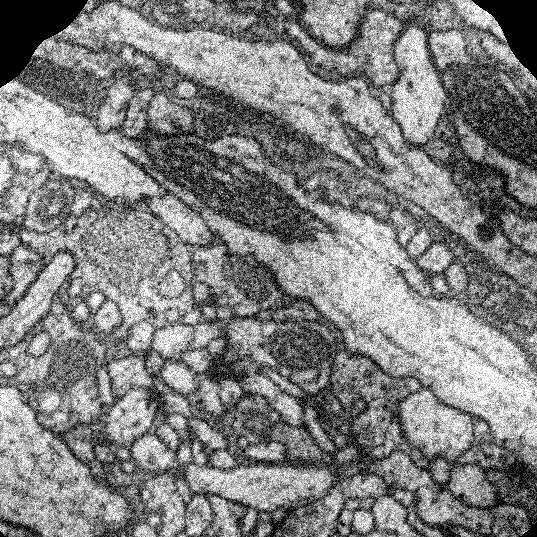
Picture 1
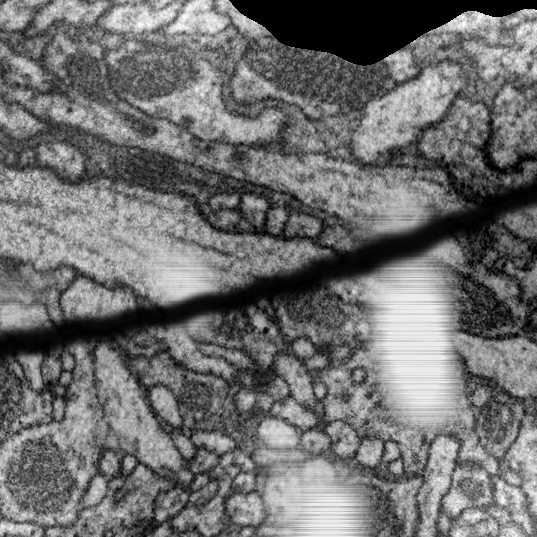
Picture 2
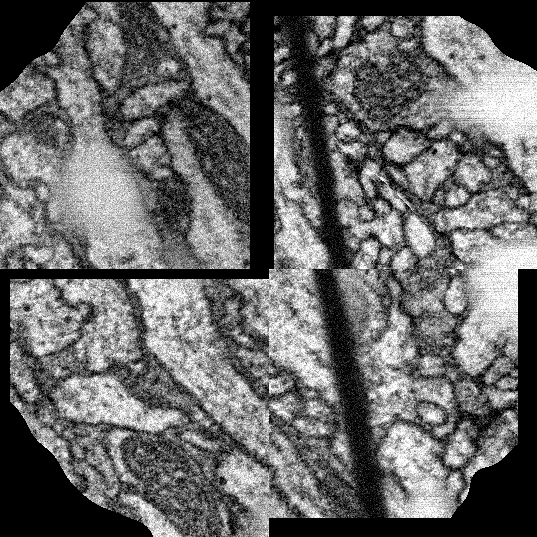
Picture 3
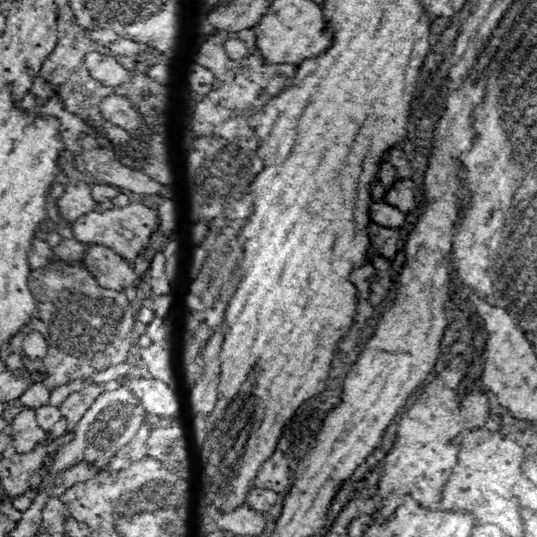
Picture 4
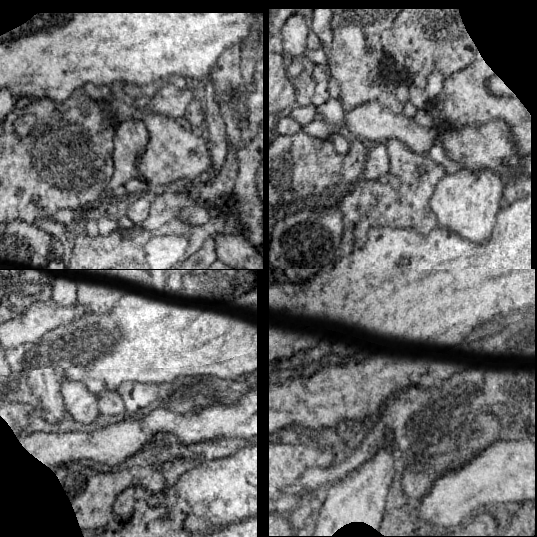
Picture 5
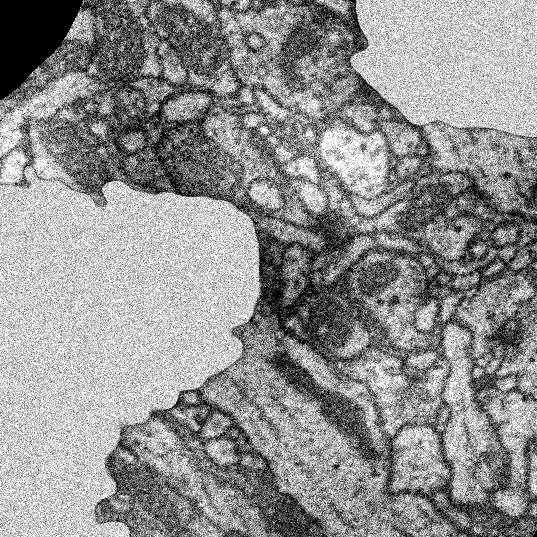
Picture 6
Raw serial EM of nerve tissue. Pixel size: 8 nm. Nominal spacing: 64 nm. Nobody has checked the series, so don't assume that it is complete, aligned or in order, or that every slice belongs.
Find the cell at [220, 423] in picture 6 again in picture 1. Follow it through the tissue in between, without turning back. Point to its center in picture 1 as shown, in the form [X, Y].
[421, 240]

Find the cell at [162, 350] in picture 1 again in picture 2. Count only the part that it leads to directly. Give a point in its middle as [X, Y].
[300, 383]

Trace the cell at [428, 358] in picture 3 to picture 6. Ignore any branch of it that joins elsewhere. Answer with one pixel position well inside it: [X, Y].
[423, 360]

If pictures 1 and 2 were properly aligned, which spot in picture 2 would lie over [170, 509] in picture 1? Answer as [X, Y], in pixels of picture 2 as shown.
[186, 528]

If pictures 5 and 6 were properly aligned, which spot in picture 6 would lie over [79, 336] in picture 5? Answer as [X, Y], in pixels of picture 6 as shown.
[104, 169]

